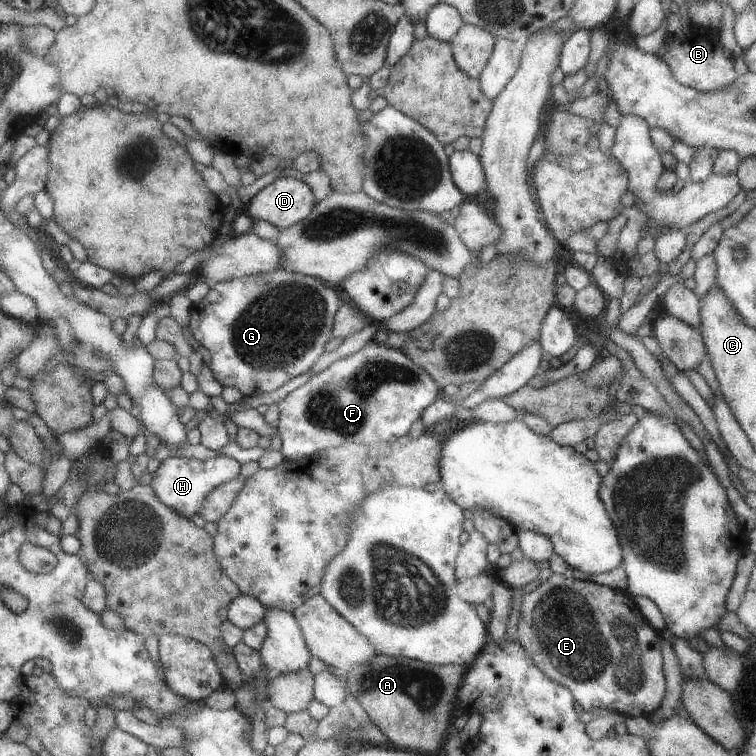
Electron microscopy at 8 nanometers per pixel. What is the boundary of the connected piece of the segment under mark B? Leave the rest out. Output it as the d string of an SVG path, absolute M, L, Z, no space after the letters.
M670 13L666 18L668 34L661 59L670 67L674 80L700 92L717 91L736 80L734 58L726 54L718 40L718 29L699 28L682 21L682 13Z

